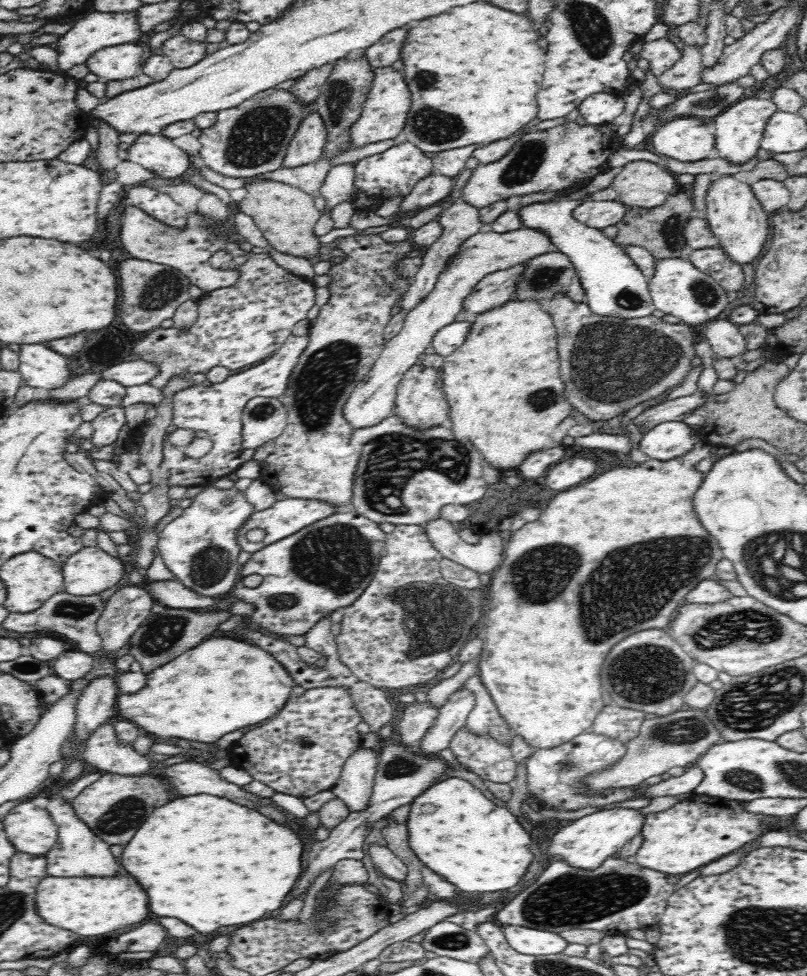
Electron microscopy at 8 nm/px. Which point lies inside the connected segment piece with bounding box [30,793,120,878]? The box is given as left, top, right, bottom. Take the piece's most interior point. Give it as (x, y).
(78, 852)

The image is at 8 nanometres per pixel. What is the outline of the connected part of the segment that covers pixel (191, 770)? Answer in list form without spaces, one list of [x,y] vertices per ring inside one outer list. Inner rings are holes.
[[[201,759],[190,760],[190,762],[178,762],[174,766],[166,768],[166,778],[174,784],[174,788],[182,796],[190,794],[212,794],[212,796],[224,796],[244,806],[254,806],[252,796],[244,790],[240,790],[236,784],[224,782],[218,778],[218,772],[206,768]],[[202,764],[202,766],[200,766]]]

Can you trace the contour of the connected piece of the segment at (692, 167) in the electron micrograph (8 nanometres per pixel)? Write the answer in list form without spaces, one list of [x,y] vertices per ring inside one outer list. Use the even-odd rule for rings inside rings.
[[[754,155],[743,163],[732,163],[722,157],[710,159],[702,158],[696,162],[682,162],[681,160],[669,159],[668,169],[676,176],[680,174],[696,175],[702,172],[710,173],[712,181],[717,178],[735,176],[738,172],[750,171],[760,162],[760,156]]]

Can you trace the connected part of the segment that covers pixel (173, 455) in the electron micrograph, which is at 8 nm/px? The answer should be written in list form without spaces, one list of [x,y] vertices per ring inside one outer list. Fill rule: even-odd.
[[[288,336],[282,348],[279,348],[267,359],[246,368],[232,372],[220,384],[210,386],[194,385],[181,392],[176,392],[173,397],[172,420],[164,432],[163,460],[161,467],[169,471],[168,486],[202,486],[213,484],[217,478],[222,477],[222,470],[228,468],[228,462],[242,454],[243,421],[242,414],[248,400],[258,396],[266,398],[279,398],[288,388],[289,376],[298,362],[302,351],[307,347],[307,336]],[[176,430],[194,430],[210,438],[214,448],[208,454],[197,456],[190,451],[185,451],[179,446],[168,442],[170,434]]]

